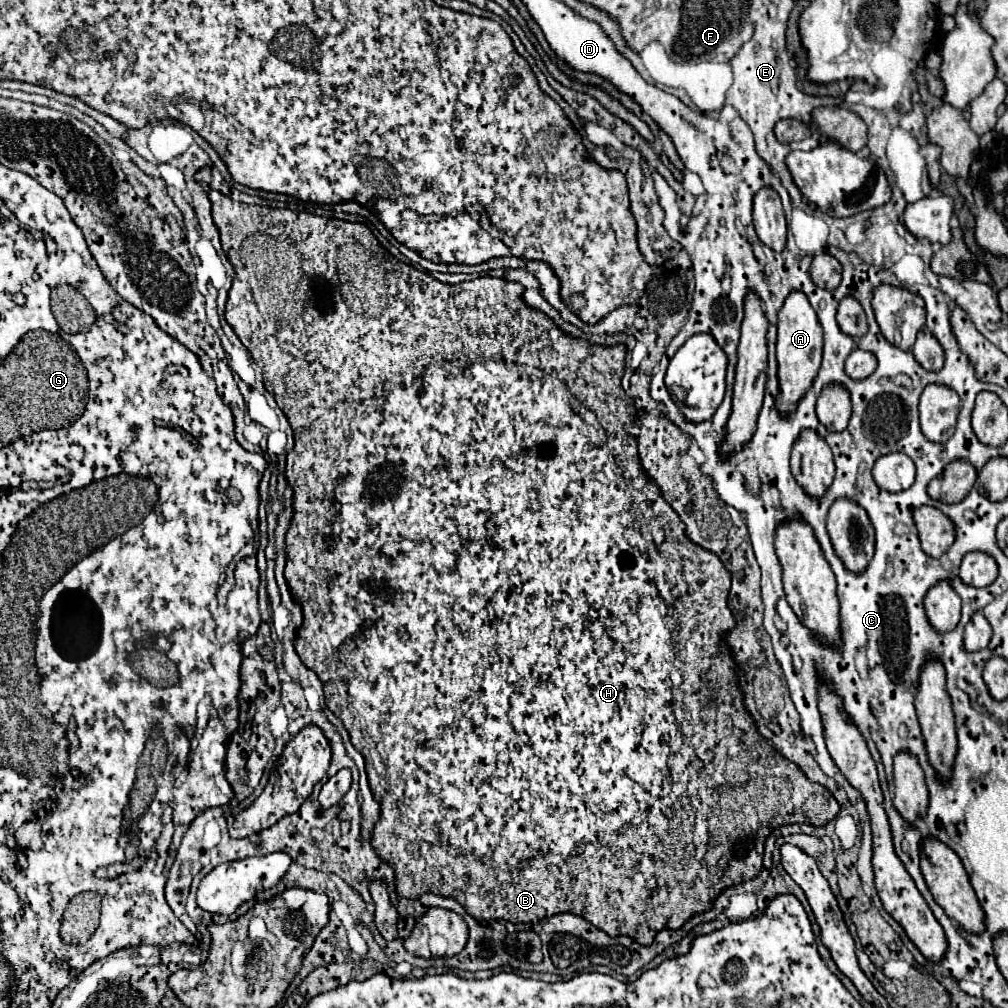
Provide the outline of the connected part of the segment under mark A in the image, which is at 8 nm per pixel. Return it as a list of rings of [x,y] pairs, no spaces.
[[[793,290],[783,308],[779,310],[779,336],[777,336],[777,362],[779,362],[779,396],[777,408],[781,414],[789,414],[795,410],[797,402],[811,388],[819,366],[821,366],[821,350],[823,350],[823,332],[817,314],[813,312],[807,296],[801,290]]]

